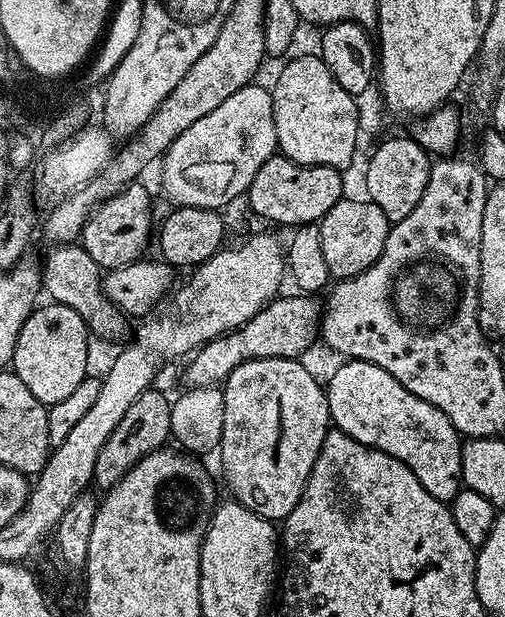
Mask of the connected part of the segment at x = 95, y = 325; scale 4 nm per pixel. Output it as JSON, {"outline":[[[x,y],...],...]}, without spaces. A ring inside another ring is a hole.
{"outline":[[[62,242],[46,256],[46,261],[40,264],[42,274],[42,288],[55,304],[67,304],[84,318],[87,329],[95,337],[102,340],[118,340],[126,332],[127,317],[102,292],[100,283],[100,269],[96,262],[92,262],[92,254],[74,242]]]}

